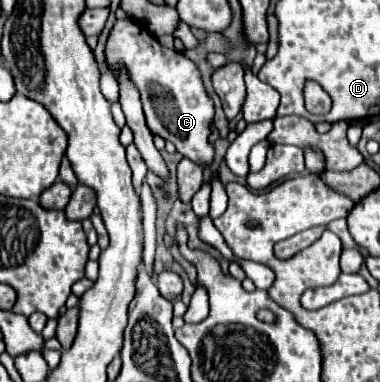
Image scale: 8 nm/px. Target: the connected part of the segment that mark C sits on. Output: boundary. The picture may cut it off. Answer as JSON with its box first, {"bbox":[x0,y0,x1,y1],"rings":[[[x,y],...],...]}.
{"bbox":[104,17,214,167],"rings":[[[126,17],[116,19],[112,31],[108,33],[104,59],[110,71],[112,65],[124,65],[128,79],[140,93],[148,129],[154,135],[160,135],[164,141],[174,143],[178,153],[200,167],[214,163],[214,145],[208,143],[210,125],[214,121],[214,101],[204,89],[198,67],[186,55],[176,53],[174,49],[166,49],[158,43],[156,37],[152,37],[152,33],[148,33],[148,29],[144,29],[144,23]]]}

